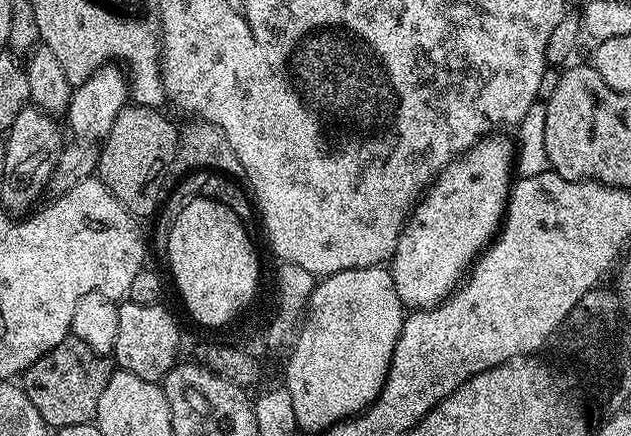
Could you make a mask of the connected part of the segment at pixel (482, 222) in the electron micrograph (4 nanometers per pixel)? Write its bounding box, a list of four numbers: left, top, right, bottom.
[391,134,514,309]

